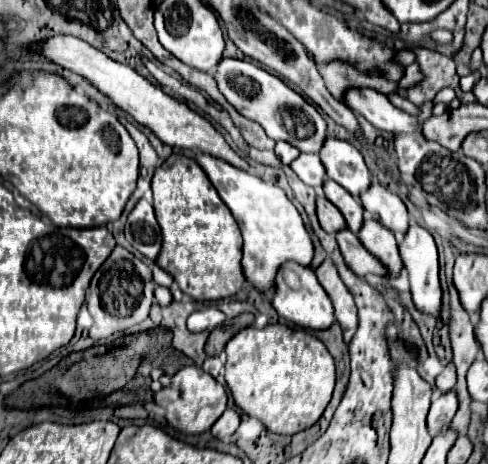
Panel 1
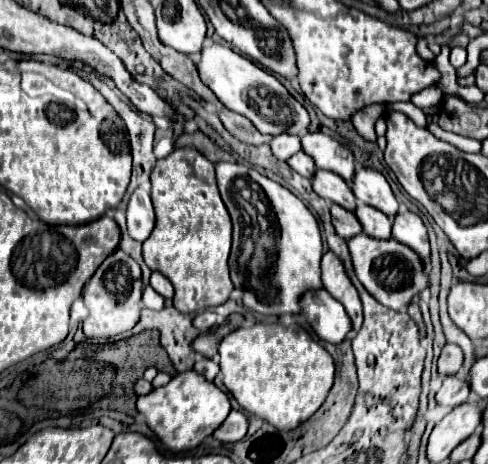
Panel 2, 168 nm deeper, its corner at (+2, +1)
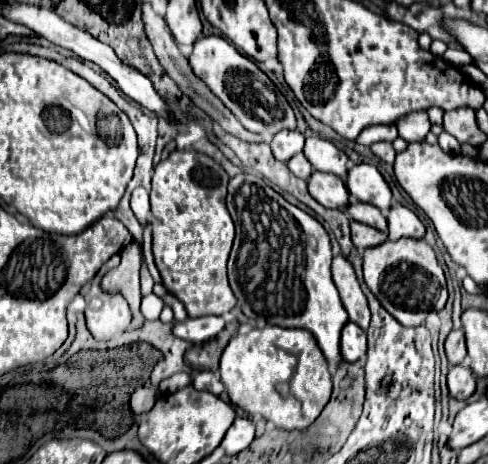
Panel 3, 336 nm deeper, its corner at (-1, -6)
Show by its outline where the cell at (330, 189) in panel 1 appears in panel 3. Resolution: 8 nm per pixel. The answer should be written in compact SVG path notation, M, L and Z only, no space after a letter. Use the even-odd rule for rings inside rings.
M313 172L307 184L309 184L311 196L325 208L343 210L349 206L349 192L341 178L325 172Z

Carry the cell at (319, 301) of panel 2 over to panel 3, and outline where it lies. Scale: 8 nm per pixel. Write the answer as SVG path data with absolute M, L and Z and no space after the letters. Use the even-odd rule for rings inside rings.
M347 322L341 330L341 356L343 356L343 360L355 362L365 356L365 350L367 350L365 332L357 324Z

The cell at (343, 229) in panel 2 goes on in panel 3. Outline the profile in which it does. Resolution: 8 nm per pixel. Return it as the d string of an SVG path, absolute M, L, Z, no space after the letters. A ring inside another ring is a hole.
M351 220L351 240L357 250L365 250L369 246L381 244L385 240L385 234L367 224L359 224L359 222Z

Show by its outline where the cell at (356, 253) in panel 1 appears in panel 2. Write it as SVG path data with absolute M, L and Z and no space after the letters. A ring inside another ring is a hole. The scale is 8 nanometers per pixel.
M360 233L348 241L352 263L356 277L366 287L368 293L372 293L382 305L400 311L412 303L412 299L424 291L430 285L430 271L428 267L416 257L416 251L408 249L406 245L400 245L396 239L388 241L376 241L374 237L368 237L366 233Z

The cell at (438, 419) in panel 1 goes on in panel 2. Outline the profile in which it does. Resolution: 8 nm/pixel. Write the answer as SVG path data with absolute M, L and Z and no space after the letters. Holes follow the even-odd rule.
M448 375L448 377L444 377L440 391L436 393L436 401L438 401L438 405L456 407L456 405L464 403L468 399L468 395L470 395L468 381L458 375Z

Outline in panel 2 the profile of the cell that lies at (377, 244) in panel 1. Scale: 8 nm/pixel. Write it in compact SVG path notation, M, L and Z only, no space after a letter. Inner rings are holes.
M358 203L358 207L356 207L354 213L360 219L366 235L376 237L376 239L388 239L388 237L392 237L392 233L390 233L392 231L390 217L384 215L384 213L380 213L376 207Z

